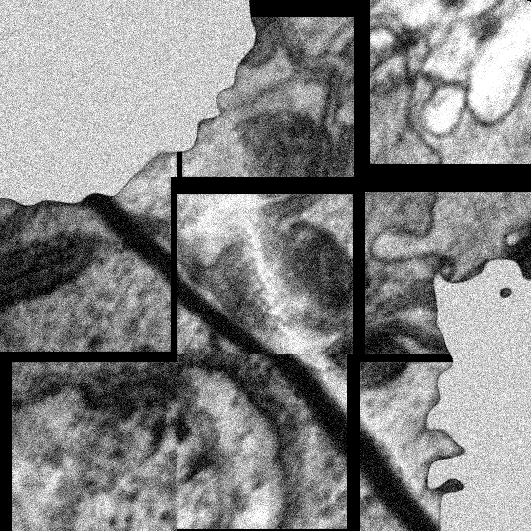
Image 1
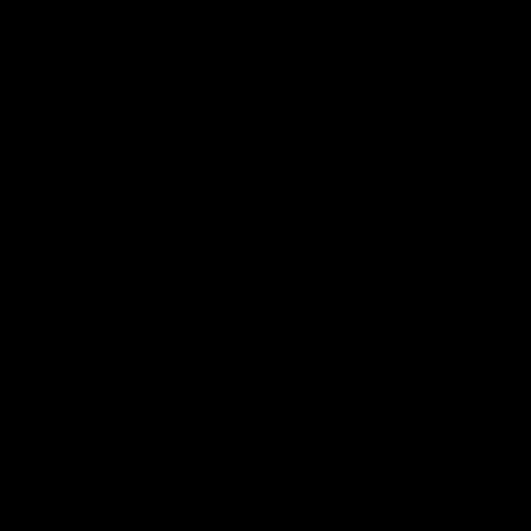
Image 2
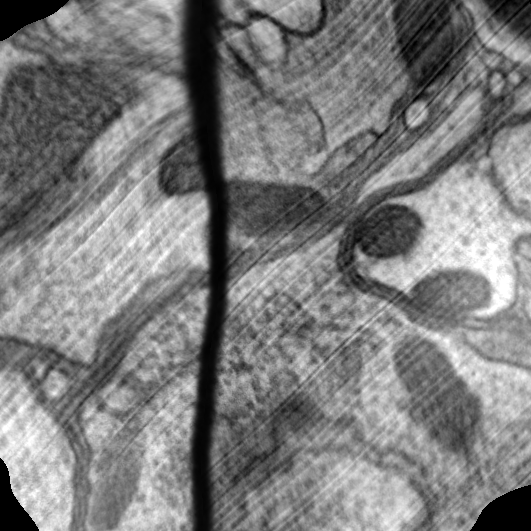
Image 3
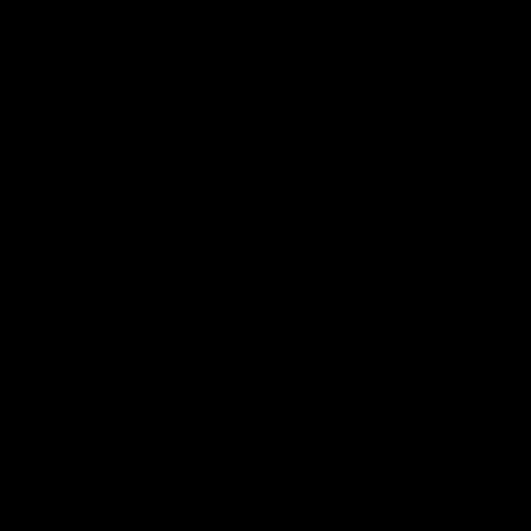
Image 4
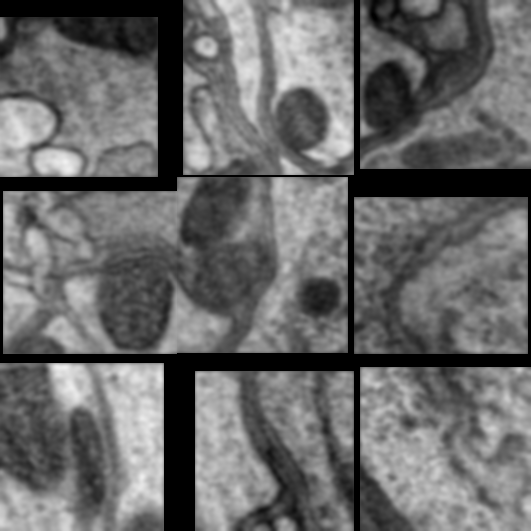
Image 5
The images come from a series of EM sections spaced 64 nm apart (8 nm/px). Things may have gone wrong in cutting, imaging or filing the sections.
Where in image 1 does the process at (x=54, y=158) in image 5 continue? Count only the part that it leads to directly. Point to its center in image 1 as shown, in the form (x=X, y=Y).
(x=440, y=114)

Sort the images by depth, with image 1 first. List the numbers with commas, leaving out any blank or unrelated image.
1, 5, 3

